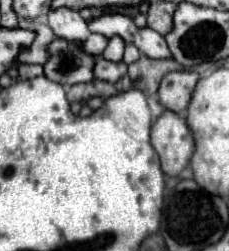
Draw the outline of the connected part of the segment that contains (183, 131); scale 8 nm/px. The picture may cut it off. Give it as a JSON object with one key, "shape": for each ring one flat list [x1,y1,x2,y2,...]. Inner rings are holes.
{"shape":[[165,110,157,118,157,122,153,124,153,128,151,128,151,144,153,144,155,152,161,158,161,170,165,172,165,176,171,176,171,178,181,174,181,170,189,164,189,158,193,154,193,136,191,136,191,130,187,128,187,124,181,118,181,114,175,114,175,112,169,112,169,110]]}

